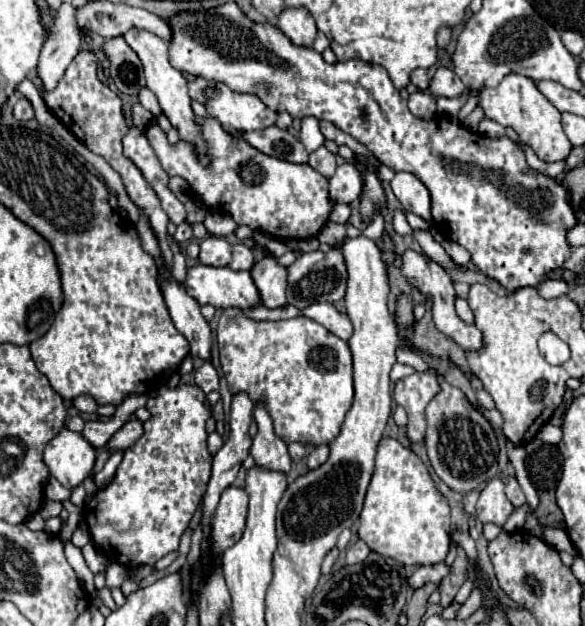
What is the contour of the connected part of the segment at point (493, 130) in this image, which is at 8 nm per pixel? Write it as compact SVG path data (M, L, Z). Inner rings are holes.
M482 119L480 127L478 127L478 133L484 135L484 137L492 137L492 139L500 139L500 137L506 135L504 127L498 125L498 123L494 123L494 121L490 121L490 119Z

